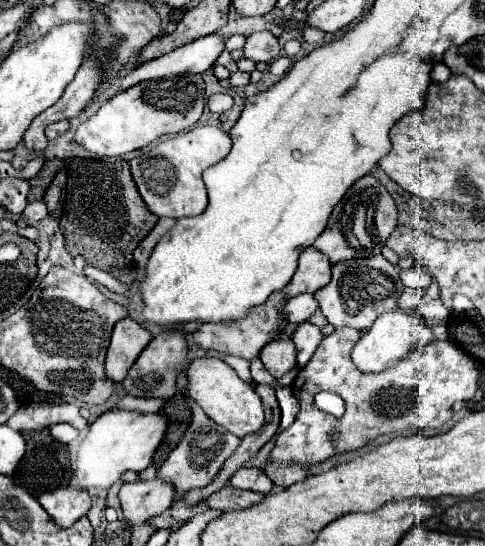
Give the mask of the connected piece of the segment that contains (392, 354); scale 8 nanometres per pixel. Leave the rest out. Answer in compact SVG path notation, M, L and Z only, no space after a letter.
M392 310L388 314L382 314L372 324L372 328L356 342L356 346L352 348L352 362L356 364L356 368L360 372L378 374L386 368L394 366L396 362L408 358L410 352L414 352L422 344L428 344L430 340L434 340L432 330L424 324L422 318L412 316L412 314L404 314L402 310Z

